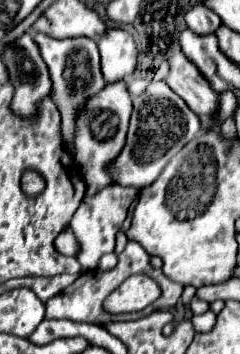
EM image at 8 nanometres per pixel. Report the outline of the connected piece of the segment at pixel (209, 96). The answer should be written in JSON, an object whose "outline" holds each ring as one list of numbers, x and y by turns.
{"outline":[[175,50,169,56,169,68,169,76,165,78,169,88,179,94,197,116,213,116,219,94,213,92,207,80,203,80,203,74,195,68,195,64,191,64,181,50]]}

